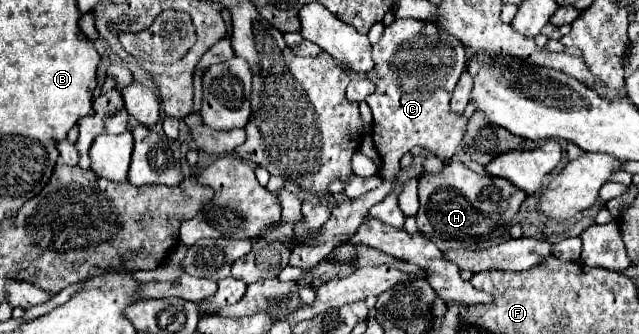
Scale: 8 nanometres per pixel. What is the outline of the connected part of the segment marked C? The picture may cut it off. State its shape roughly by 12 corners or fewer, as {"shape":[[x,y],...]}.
{"shape":[[394,20],[374,44],[372,138],[382,178],[414,146],[450,158],[466,48]]}

